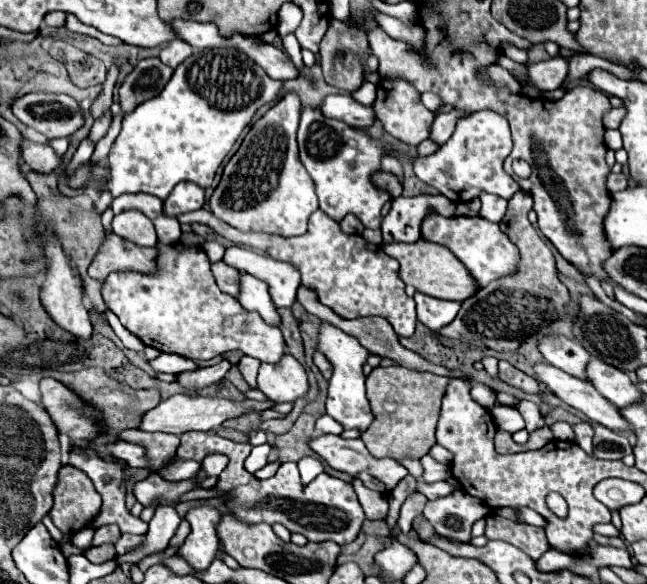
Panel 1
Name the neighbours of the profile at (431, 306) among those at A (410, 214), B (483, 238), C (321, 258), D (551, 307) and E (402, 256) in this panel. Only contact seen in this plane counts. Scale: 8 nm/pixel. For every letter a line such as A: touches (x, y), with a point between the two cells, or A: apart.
A: apart
B: apart
C: touches (415, 308)
D: touches (452, 319)
E: touches (438, 297)

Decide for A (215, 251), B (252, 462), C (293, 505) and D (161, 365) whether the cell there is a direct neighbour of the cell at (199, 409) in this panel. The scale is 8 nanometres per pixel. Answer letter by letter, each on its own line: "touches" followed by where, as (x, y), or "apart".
A: apart
B: apart
C: touches (198, 430)
D: apart

